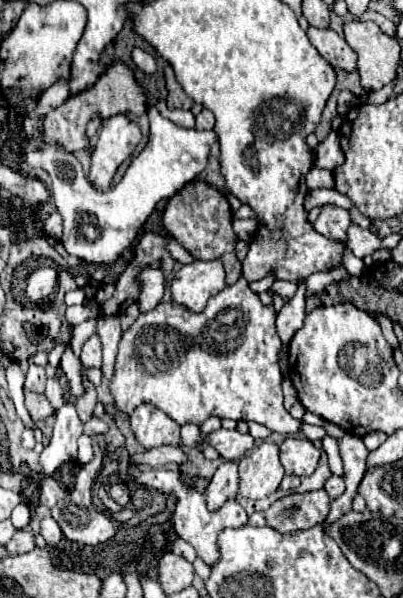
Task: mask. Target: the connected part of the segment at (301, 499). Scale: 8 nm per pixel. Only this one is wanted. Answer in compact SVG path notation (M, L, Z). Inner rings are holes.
M325 489L311 493L293 493L277 499L267 511L263 511L263 517L275 531L291 533L323 523L329 513L329 503L331 499Z

